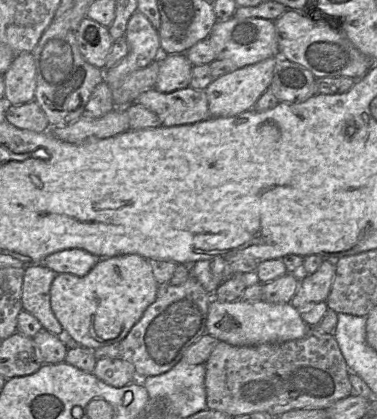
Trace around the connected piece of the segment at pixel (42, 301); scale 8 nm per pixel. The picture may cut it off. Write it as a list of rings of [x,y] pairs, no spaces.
[[[44,265],[25,268],[22,285],[22,308],[39,320],[43,329],[59,335],[63,327],[56,318],[50,301],[50,290],[57,274]]]

